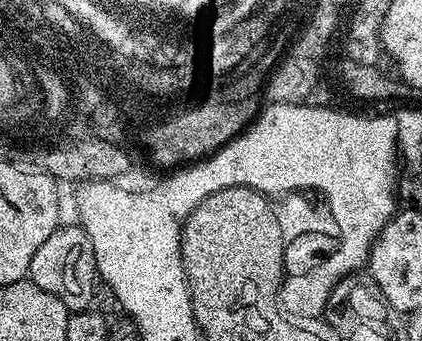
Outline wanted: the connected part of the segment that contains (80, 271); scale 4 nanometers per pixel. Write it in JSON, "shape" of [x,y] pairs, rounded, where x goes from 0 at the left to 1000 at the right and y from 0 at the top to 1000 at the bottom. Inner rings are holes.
{"shape":[[[149,657],[76,748],[76,783],[66,812],[85,842],[114,853],[114,865],[133,865],[142,889],[168,918],[187,918],[192,906],[211,906],[223,886],[223,824],[235,821],[227,783],[227,748],[218,736],[218,701],[209,701],[204,674],[192,657]]]}

